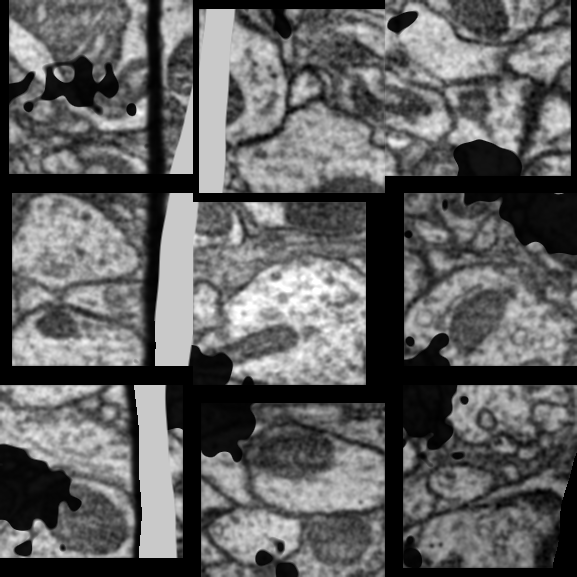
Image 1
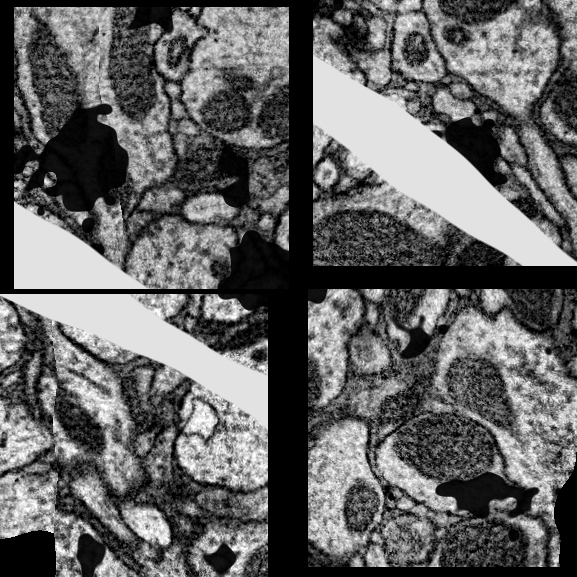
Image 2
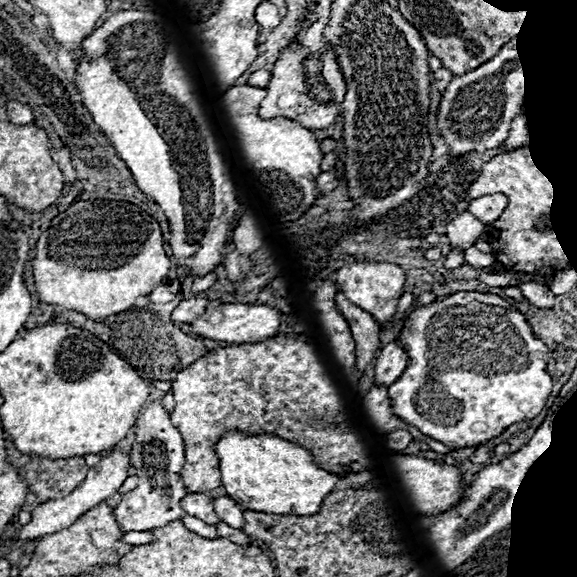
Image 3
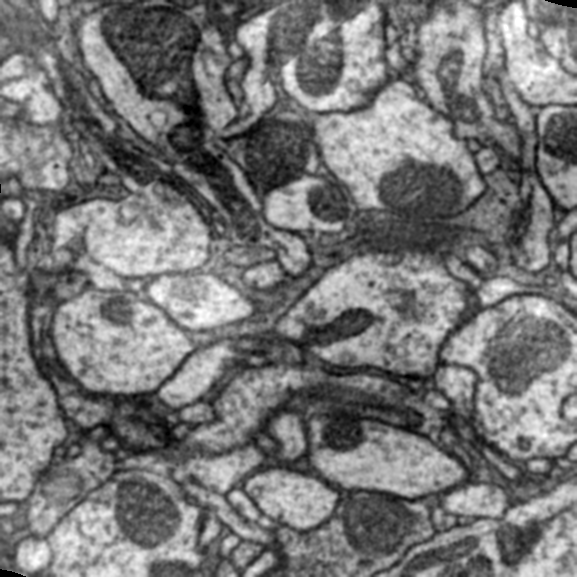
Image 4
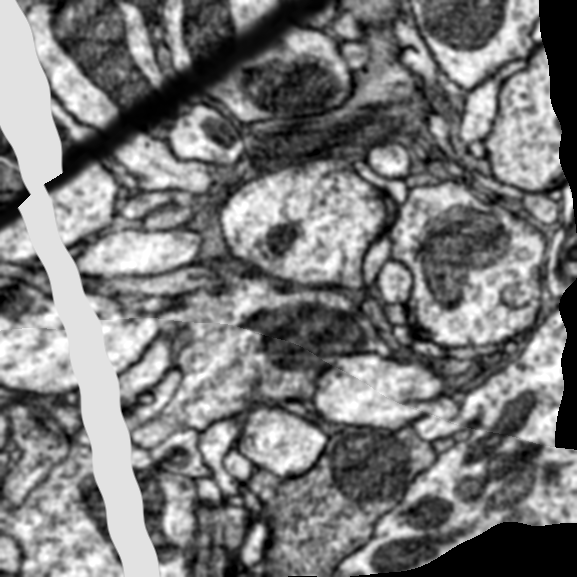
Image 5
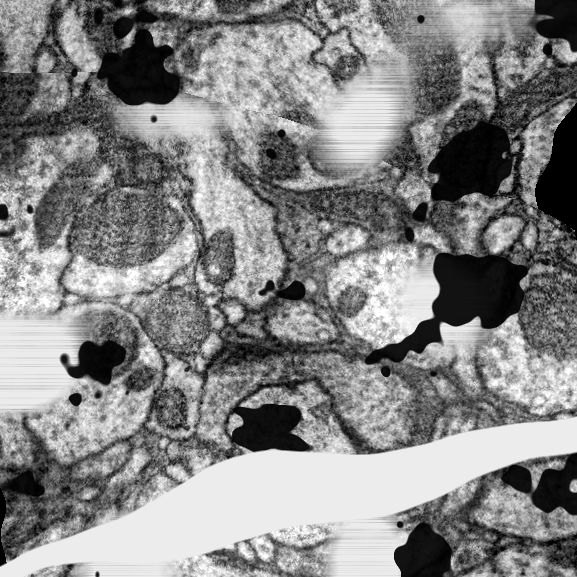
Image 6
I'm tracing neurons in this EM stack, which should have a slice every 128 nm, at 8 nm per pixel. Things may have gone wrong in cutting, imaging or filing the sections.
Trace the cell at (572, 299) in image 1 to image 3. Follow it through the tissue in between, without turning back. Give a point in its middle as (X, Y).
(538, 292)

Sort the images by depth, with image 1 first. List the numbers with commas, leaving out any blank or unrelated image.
1, 4, 5, 3, 6, 2

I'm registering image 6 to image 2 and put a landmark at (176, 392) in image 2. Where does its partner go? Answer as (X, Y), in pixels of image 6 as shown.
(343, 388)

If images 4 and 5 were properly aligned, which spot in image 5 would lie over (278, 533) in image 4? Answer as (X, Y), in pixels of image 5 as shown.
(277, 489)

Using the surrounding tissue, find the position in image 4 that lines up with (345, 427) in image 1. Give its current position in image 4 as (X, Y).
(387, 405)

